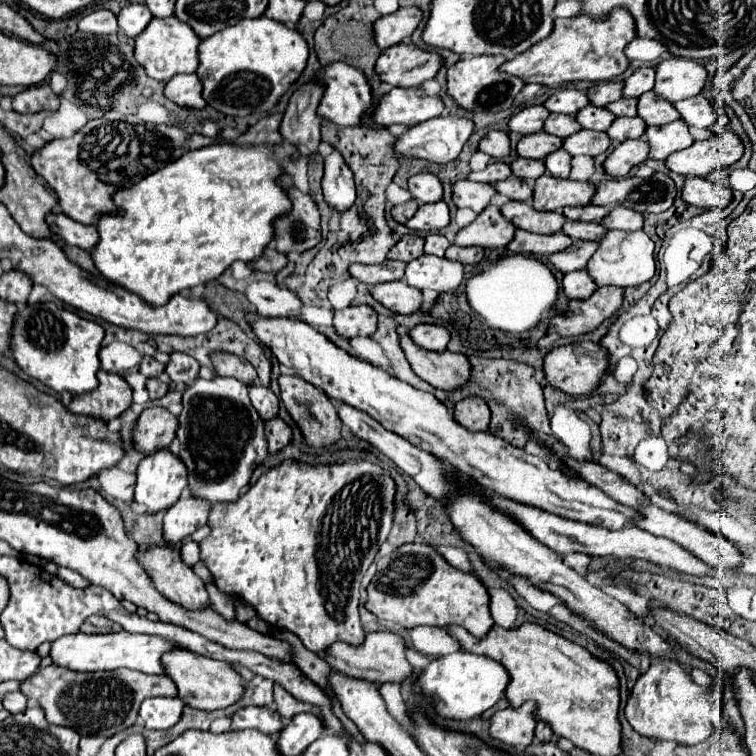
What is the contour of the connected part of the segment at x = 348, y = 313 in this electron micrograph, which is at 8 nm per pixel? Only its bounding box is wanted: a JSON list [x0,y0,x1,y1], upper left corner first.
[333,305,377,339]

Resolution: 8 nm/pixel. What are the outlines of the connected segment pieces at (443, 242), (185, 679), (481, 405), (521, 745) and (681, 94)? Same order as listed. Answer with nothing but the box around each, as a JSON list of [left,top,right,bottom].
[[425,233,449,257],[163,647,243,711],[455,395,491,431],[489,701,535,749],[653,57,707,103]]

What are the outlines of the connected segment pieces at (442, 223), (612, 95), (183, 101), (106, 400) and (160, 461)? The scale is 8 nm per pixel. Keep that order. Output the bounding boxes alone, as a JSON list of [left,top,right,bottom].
[[407,201,451,231],[589,81,623,107],[165,75,205,109],[67,369,133,421],[135,449,187,513]]

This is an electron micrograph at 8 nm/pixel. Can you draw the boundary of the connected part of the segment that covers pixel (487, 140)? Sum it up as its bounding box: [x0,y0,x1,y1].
[479,131,511,159]

